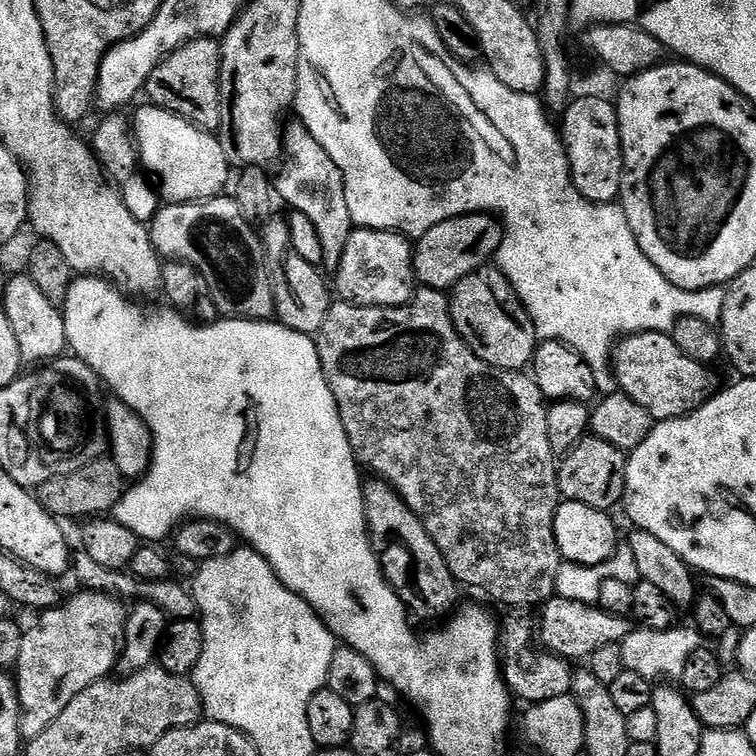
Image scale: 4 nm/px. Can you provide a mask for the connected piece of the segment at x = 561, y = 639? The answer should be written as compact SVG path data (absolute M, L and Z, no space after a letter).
M555 595L551 600L545 600L539 609L538 644L543 651L553 652L569 662L587 661L594 650L611 644L621 645L627 635L633 632L634 624L629 617L615 616L604 612L599 606L589 606L582 602L574 602L570 598Z

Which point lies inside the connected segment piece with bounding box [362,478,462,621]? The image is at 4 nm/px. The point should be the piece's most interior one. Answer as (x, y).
(414, 567)

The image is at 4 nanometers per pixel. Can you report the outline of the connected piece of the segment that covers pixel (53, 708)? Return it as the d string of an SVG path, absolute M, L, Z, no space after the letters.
M87 590L77 591L77 596L72 596L63 601L59 608L47 608L46 611L39 613L35 617L36 625L32 629L25 631L21 638L21 649L18 652L18 658L14 665L14 683L16 686L16 696L20 700L20 734L21 737L31 738L42 734L42 730L46 730L56 721L58 714L62 714L62 710L66 710L66 706L70 706L70 702L74 702L74 698L78 698L78 694L82 694L82 690L86 690L86 686L90 686L94 682L105 679L109 675L108 672L114 668L118 662L120 646L124 639L124 627L128 621L129 609L126 607L123 599L117 598L107 592L90 592Z

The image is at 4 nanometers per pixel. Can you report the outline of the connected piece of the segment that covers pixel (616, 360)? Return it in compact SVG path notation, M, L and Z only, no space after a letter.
M634 332L623 337L612 349L611 370L615 387L634 398L656 422L688 416L718 391L713 369L686 358L667 332Z

